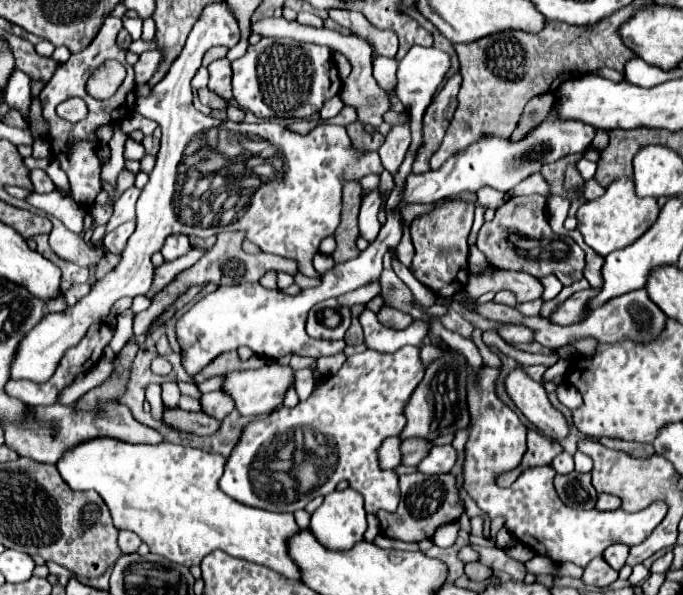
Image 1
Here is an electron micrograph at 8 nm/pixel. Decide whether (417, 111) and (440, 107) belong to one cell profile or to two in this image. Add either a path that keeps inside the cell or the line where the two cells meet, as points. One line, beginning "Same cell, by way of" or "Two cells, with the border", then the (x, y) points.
Two cells, with the border (412, 173), (415, 154), (421, 147), (423, 139), (423, 116), (426, 109), (431, 105), (434, 95), (436, 95)

